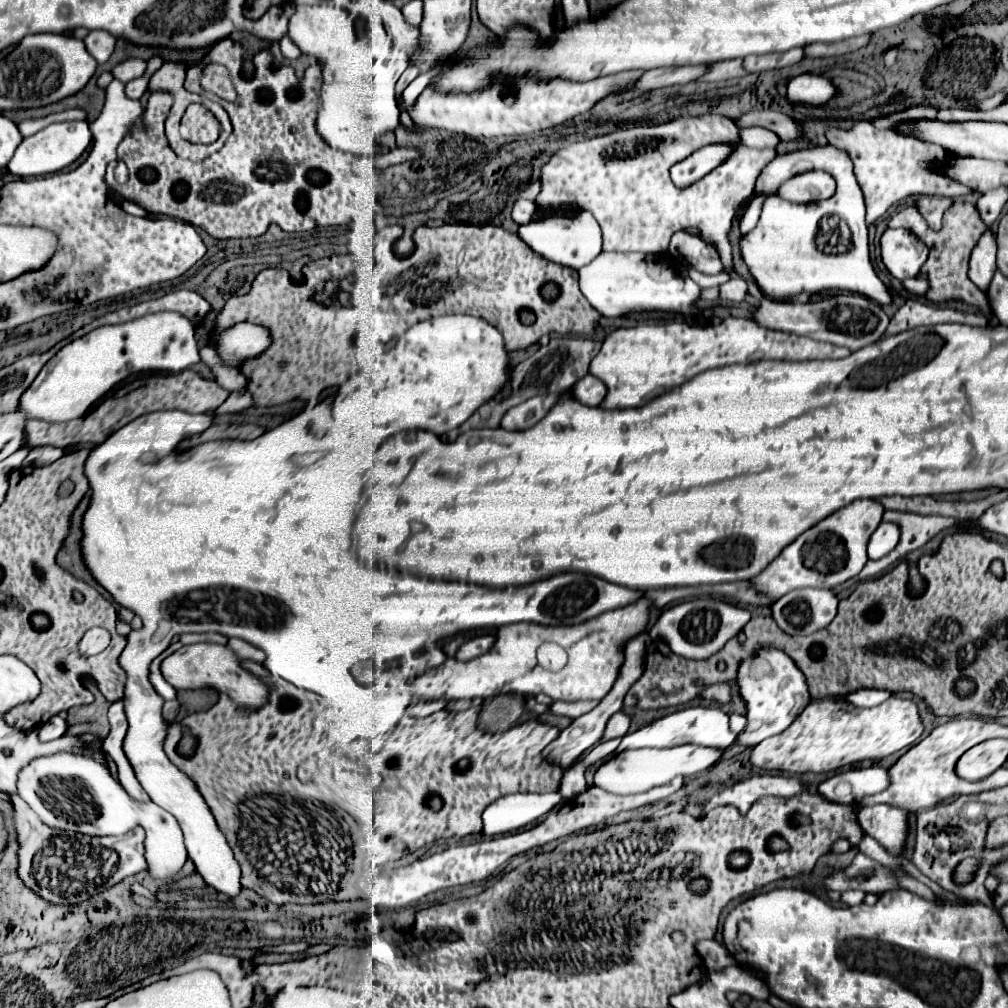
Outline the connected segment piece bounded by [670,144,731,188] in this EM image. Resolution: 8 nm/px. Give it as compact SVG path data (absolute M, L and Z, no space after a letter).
M712 144L706 148L696 150L694 154L690 154L686 160L682 160L680 164L672 166L670 174L672 180L676 182L676 186L684 188L690 186L694 180L704 178L708 172L712 172L716 167L722 164L731 154L730 144Z

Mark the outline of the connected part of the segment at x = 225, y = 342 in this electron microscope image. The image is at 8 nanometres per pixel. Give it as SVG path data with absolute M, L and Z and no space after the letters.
M238 322L214 334L214 348L224 366L240 370L240 362L256 358L270 348L272 334L258 324Z

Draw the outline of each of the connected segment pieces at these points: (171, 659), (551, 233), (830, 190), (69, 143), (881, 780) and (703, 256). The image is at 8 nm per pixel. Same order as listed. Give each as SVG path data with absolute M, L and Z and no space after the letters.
M220 644L182 646L178 652L174 652L172 656L168 656L162 662L162 672L164 672L164 678L172 686L176 686L176 690L196 690L202 686L212 686L220 692L230 694L230 698L234 702L238 702L240 706L246 706L246 708L262 706L268 696L266 684L262 684L254 674L246 672L240 666L240 660L236 658L236 654L228 646L220 646Z
M586 210L578 212L576 216L546 216L532 220L528 224L522 224L518 228L518 236L540 256L546 260L552 260L556 264L580 270L582 266L590 264L600 252L602 252L602 236L600 226L592 214Z
M812 170L798 174L782 184L778 195L796 204L810 204L832 198L836 192L836 180L824 170Z
M86 121L52 123L29 138L23 139L14 158L8 164L8 170L24 178L54 174L76 162L88 150L88 146L90 146L90 128Z
M872 766L872 768L834 774L832 778L824 780L818 786L818 792L832 802L856 806L862 800L862 796L878 794L886 788L888 788L888 770Z
M680 230L670 240L670 254L690 268L696 268L704 274L718 274L722 272L722 262L718 250L712 244L706 244L700 236Z

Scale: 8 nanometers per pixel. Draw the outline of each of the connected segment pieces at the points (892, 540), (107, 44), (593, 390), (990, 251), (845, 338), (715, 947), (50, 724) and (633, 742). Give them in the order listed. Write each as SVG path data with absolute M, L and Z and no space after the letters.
M882 522L876 532L870 536L868 542L868 558L878 560L884 554L892 552L896 548L896 542L900 542L900 526L892 522Z
M90 32L84 38L84 44L86 44L88 52L96 58L96 62L104 64L110 58L112 50L114 50L116 38L112 34L106 34L106 32Z
M586 374L582 380L578 380L572 386L572 392L586 406L600 406L604 396L606 396L606 386L602 380Z
M988 228L980 236L980 242L976 244L976 248L972 250L968 278L972 282L976 282L976 286L980 290L986 292L994 278L994 272L996 272L996 238L994 238L992 230Z
M836 294L818 302L804 302L804 304L802 302L778 302L778 300L764 298L754 318L756 322L762 322L762 326L768 326L770 330L784 330L790 334L816 338L820 342L844 346L852 352L880 340L890 322L882 306L862 294Z
M700 940L696 944L706 970L722 970L728 966L734 966L736 960L732 960L732 954L728 954L728 948L722 942L712 940Z
M56 715L54 718L50 718L50 720L42 726L42 730L40 730L40 740L42 740L42 742L56 740L56 738L64 736L66 728L68 728L66 720L64 720L64 718L60 718L60 715Z
M686 708L678 710L670 716L664 716L660 720L654 720L652 724L626 734L618 746L618 752L626 748L672 748L672 746L682 746L682 744L700 744L700 746L716 746L716 748L726 748L736 740L736 734L730 732L728 728L728 714L718 710L718 708Z

